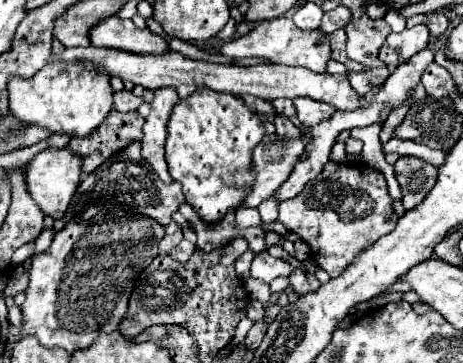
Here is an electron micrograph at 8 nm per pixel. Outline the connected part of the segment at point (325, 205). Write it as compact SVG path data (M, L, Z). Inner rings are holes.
M327 162L323 172L315 180L311 180L301 194L279 204L279 220L287 226L287 230L291 230L293 234L297 234L301 240L309 244L317 266L321 266L331 278L335 278L343 274L343 270L349 264L355 262L359 252L363 252L367 246L375 244L383 234L395 228L397 214L391 208L391 196L387 192L387 182L379 170L367 164Z

